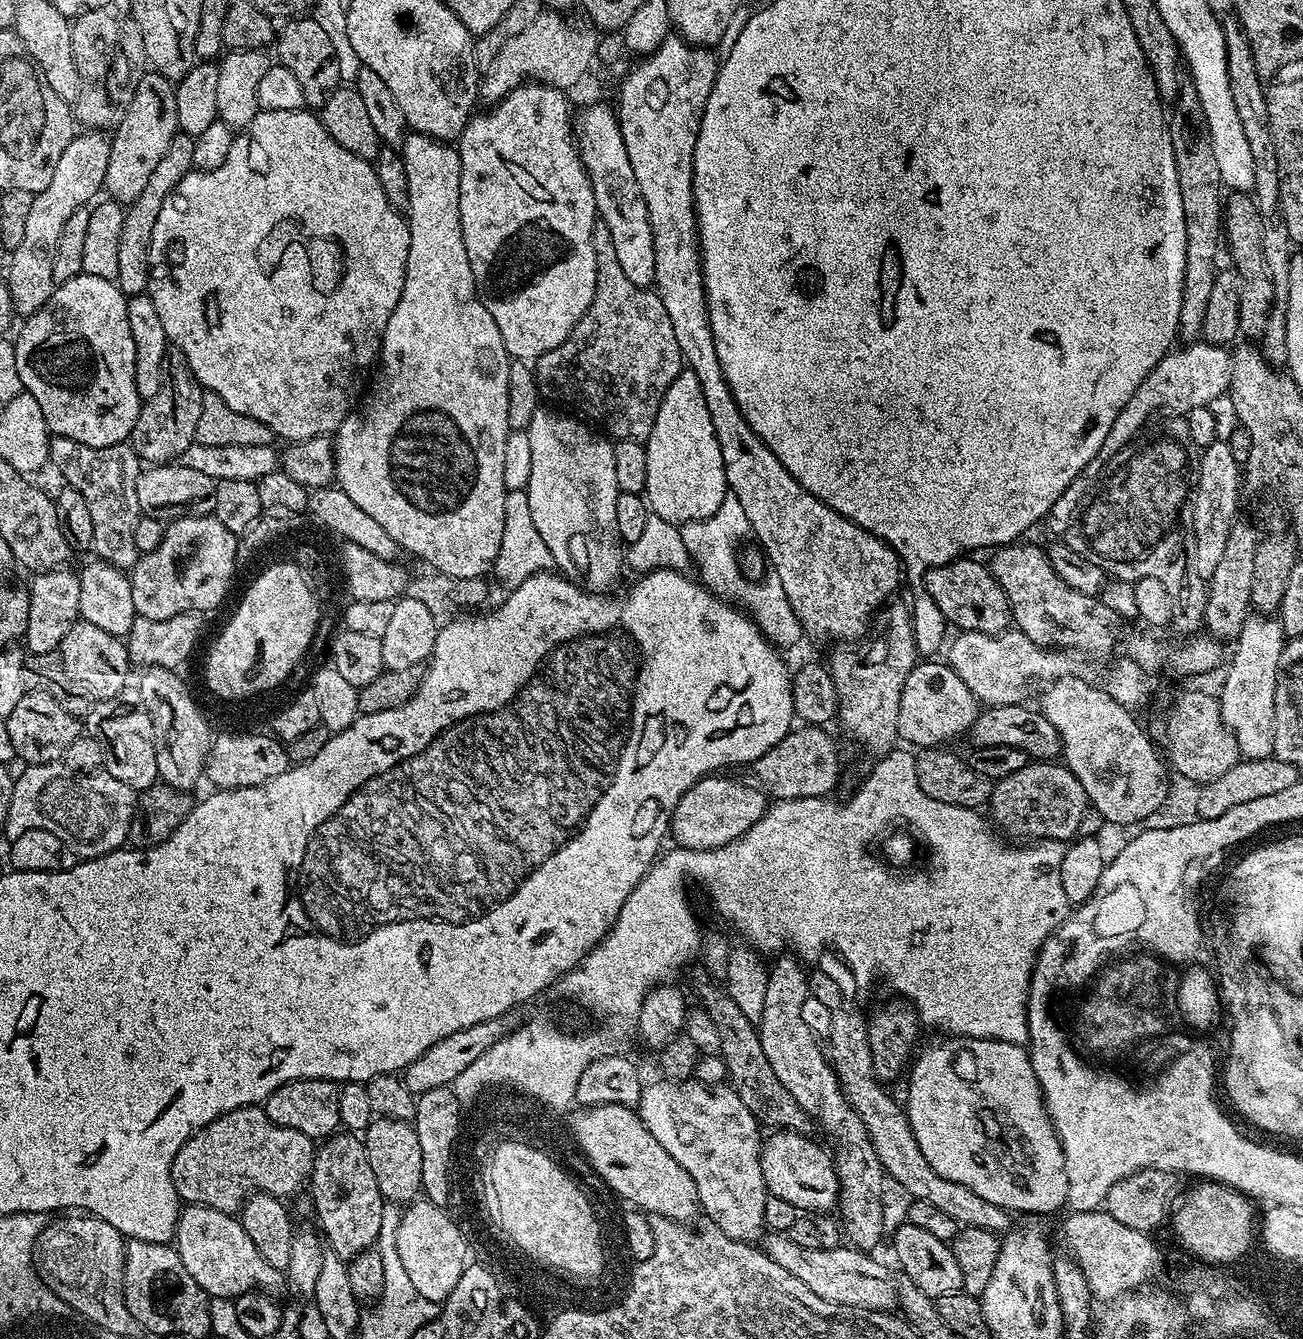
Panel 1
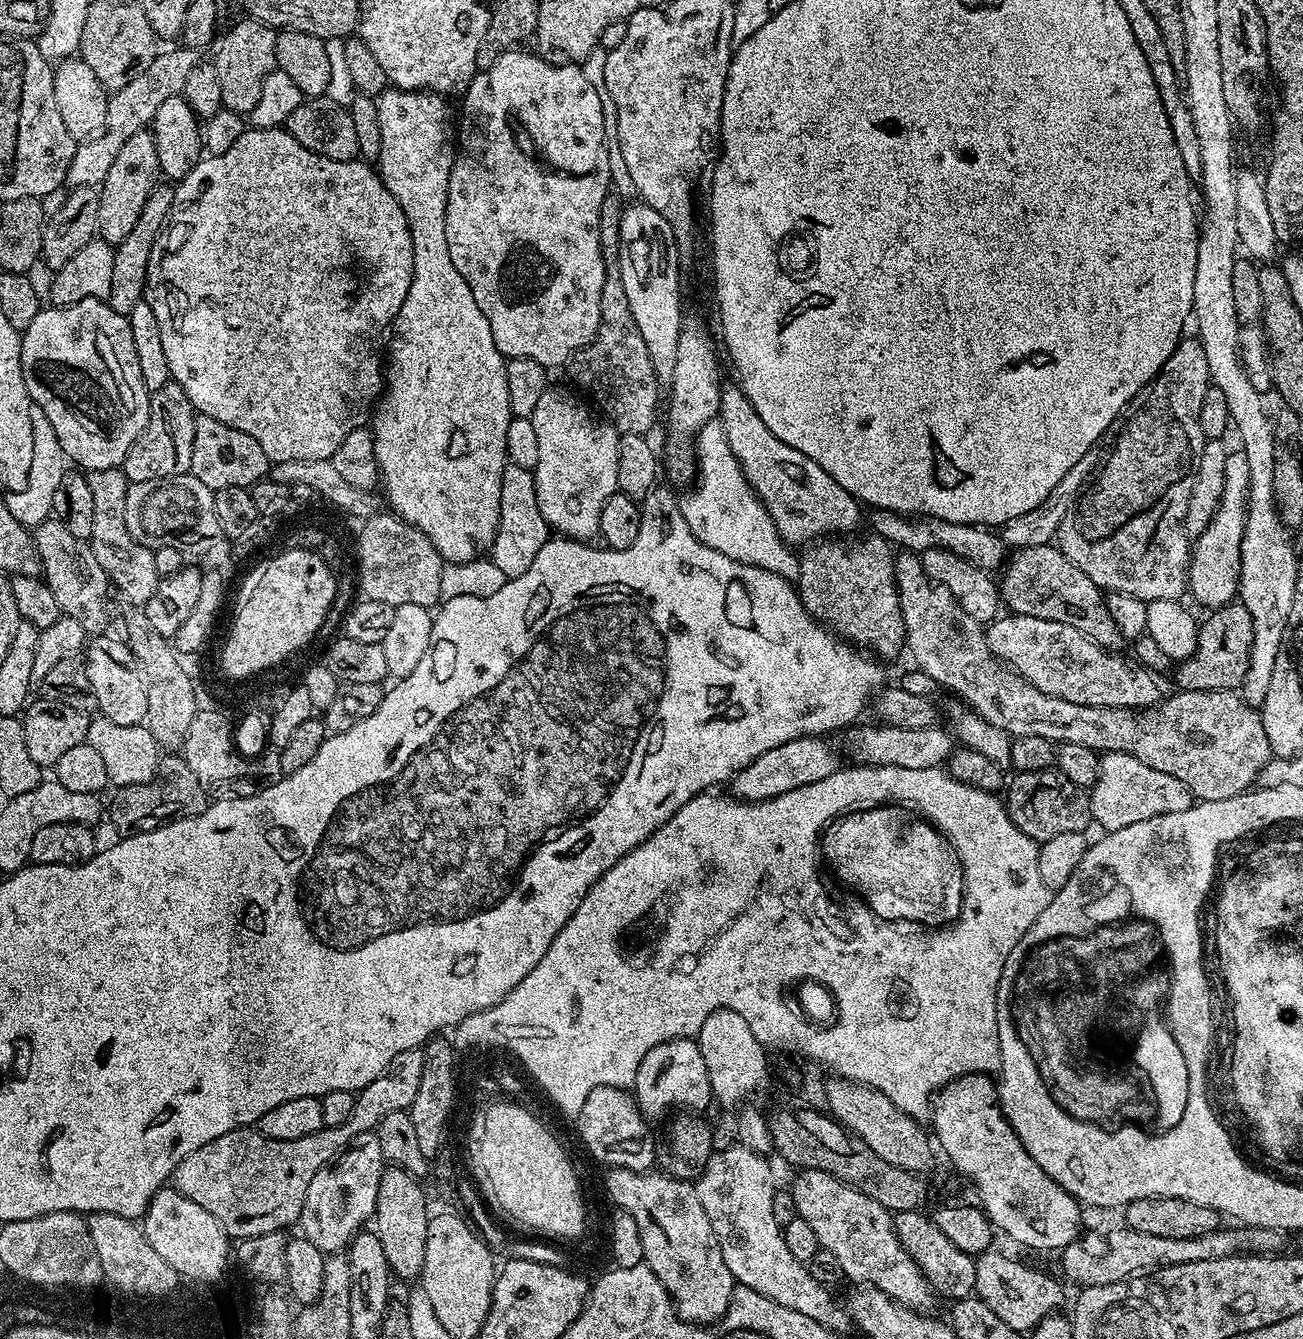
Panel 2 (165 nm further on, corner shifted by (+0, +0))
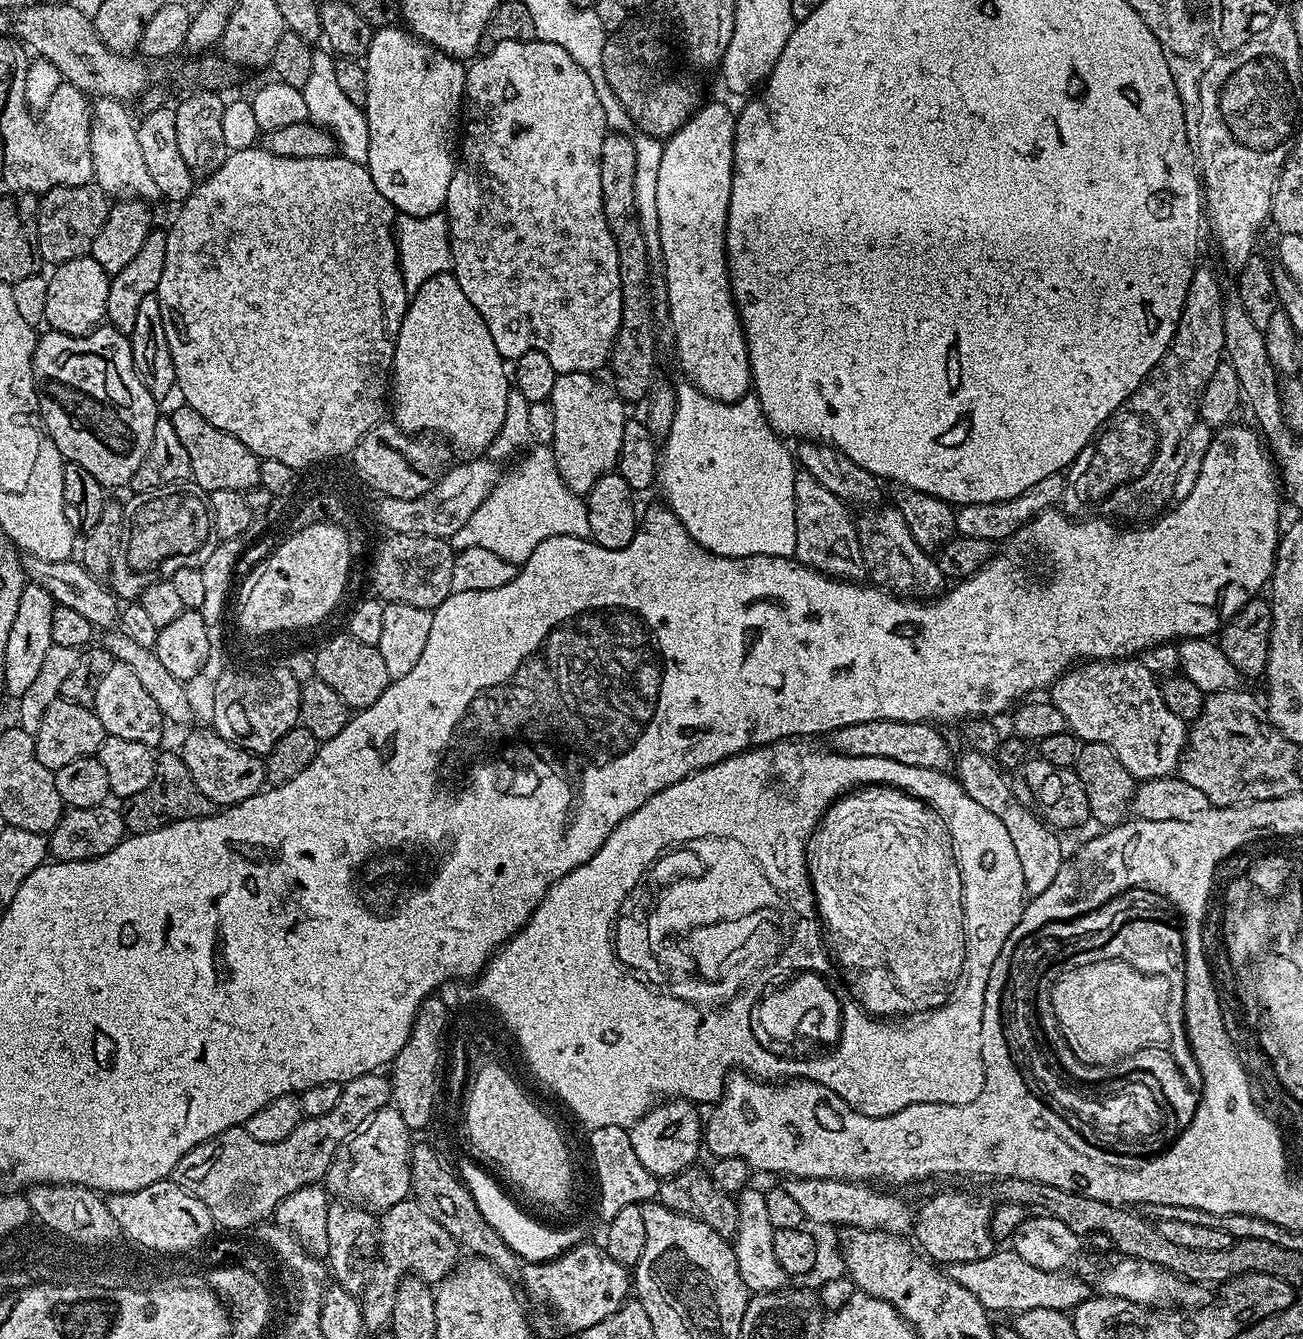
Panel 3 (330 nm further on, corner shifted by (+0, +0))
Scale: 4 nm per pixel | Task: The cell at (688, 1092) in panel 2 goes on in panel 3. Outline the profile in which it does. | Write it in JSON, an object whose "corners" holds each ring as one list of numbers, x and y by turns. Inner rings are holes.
{"corners":[[677,1099,656,1105,629,1129,631,1148,646,1170,657,1178,667,1178,691,1167,703,1147,703,1121,699,1109,689,1100]]}

